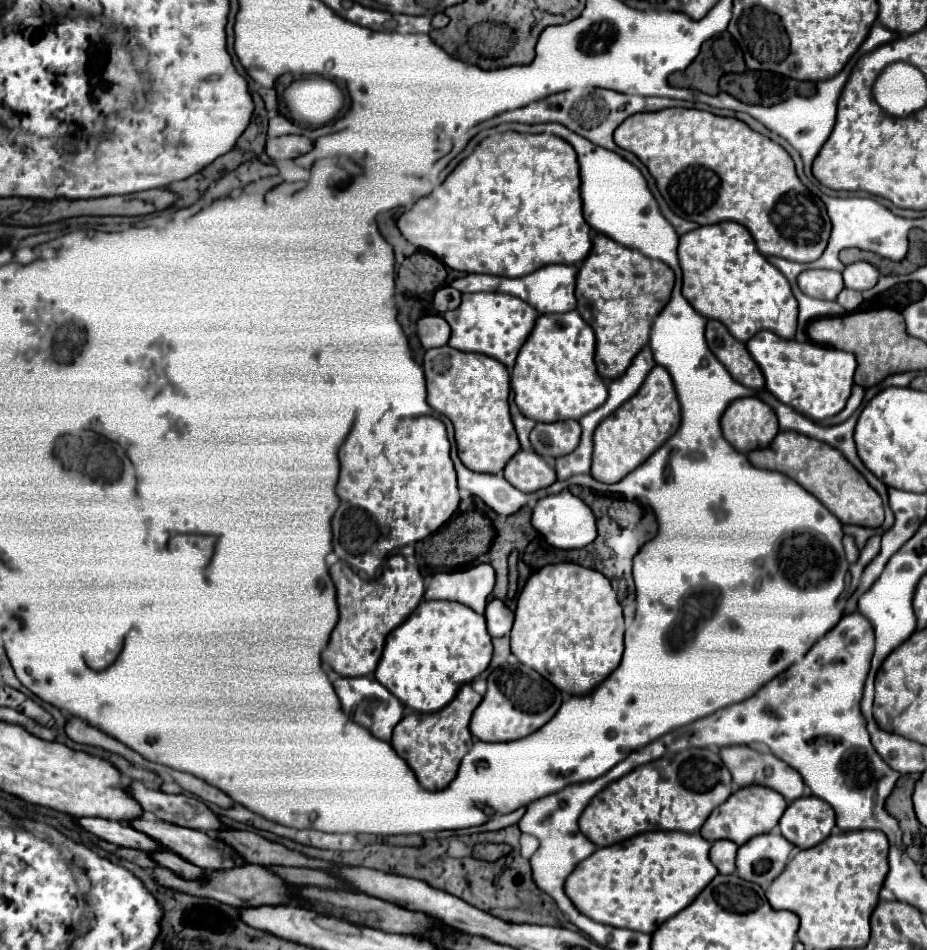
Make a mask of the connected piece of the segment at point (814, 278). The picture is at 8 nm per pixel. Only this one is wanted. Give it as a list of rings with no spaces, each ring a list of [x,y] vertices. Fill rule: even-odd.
[[[805,270],[797,278],[797,284],[803,294],[821,300],[835,300],[837,294],[843,290],[841,272],[833,270]]]

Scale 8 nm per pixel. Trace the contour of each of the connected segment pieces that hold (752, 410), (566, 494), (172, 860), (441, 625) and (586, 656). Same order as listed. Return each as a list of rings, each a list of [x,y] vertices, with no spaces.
[[[757,396],[733,400],[721,416],[721,430],[725,440],[747,454],[771,444],[779,432],[775,412]]]
[[[563,490],[559,494],[551,494],[541,498],[535,508],[533,508],[533,528],[545,536],[545,540],[555,546],[555,548],[583,548],[591,544],[597,538],[597,528],[595,528],[595,516],[589,506],[577,496],[573,496],[569,490]]]
[[[155,852],[151,854],[153,860],[157,860],[161,866],[177,872],[177,876],[185,880],[205,880],[205,870],[201,870],[195,864],[189,864],[185,858],[177,856],[175,852]]]
[[[423,600],[415,612],[401,624],[397,626],[385,640],[383,656],[377,664],[375,678],[393,692],[411,710],[417,712],[437,712],[443,706],[447,706],[457,690],[465,684],[471,682],[475,676],[479,676],[491,662],[493,646],[491,646],[491,636],[487,634],[485,628],[485,616],[473,612],[471,608],[459,604],[459,602],[447,602],[447,600]]]
[[[559,562],[547,564],[529,576],[517,598],[515,624],[509,636],[511,652],[521,664],[537,670],[563,692],[577,696],[591,692],[619,666],[623,654],[623,632],[625,624],[621,604],[609,580],[593,568],[585,568],[573,562]]]

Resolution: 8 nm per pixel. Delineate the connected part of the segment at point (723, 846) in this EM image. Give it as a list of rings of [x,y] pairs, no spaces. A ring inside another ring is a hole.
[[[717,840],[711,844],[709,856],[713,860],[713,864],[717,866],[717,870],[721,874],[733,874],[735,872],[735,854],[737,854],[737,844],[733,844],[731,840]]]

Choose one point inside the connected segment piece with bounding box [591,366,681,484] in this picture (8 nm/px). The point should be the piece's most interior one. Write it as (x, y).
(623, 440)

